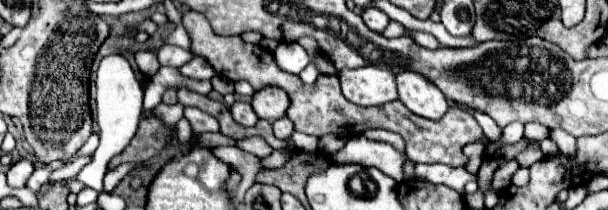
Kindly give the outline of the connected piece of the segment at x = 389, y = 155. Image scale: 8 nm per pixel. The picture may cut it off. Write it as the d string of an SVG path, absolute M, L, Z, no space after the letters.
M356 135L350 137L346 141L346 145L328 155L332 163L344 165L344 163L358 163L364 167L376 167L382 173L394 177L396 181L402 181L402 165L404 165L404 155L398 153L392 145L388 143L378 143L378 141L370 141L364 135Z

